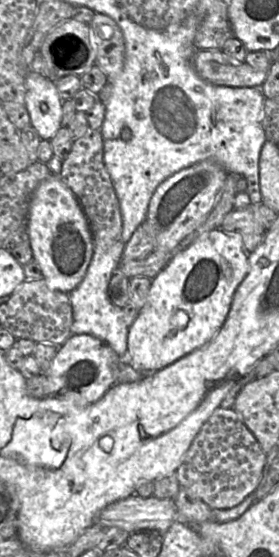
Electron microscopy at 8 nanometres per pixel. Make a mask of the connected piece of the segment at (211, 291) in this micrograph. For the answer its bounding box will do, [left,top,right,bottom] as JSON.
[127,228,249,373]

